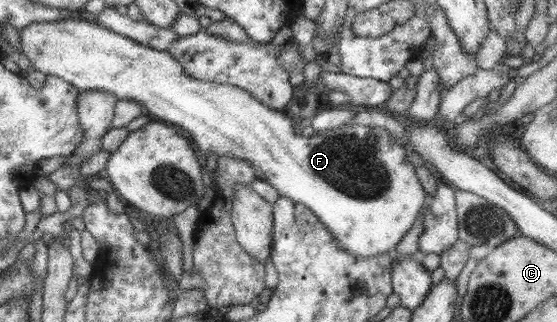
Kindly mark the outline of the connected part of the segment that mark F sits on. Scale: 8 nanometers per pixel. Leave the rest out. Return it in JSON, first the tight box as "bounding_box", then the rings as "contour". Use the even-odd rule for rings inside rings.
{"bounding_box":[18,17,425,257],"contour":[[[74,17],[65,19],[59,19],[49,22],[36,22],[26,24],[23,28],[18,29],[19,34],[19,54],[22,54],[31,63],[32,69],[38,70],[46,75],[57,76],[72,84],[79,91],[84,90],[104,90],[110,92],[117,100],[129,99],[137,101],[142,107],[145,107],[147,112],[153,114],[155,118],[159,118],[159,121],[169,122],[169,124],[177,124],[181,133],[190,134],[197,145],[198,153],[204,154],[205,157],[209,155],[215,155],[217,158],[221,156],[229,156],[229,158],[237,158],[237,160],[245,160],[249,162],[249,166],[253,168],[256,178],[261,178],[265,182],[269,182],[277,194],[281,194],[283,198],[287,200],[293,200],[293,202],[303,204],[305,208],[309,208],[317,220],[331,232],[331,236],[338,240],[340,247],[350,252],[356,257],[370,257],[379,255],[381,253],[390,253],[396,244],[403,239],[403,236],[409,231],[409,228],[413,225],[413,222],[417,220],[419,211],[423,208],[425,192],[419,184],[419,180],[415,174],[415,168],[413,164],[405,158],[405,150],[399,143],[395,143],[391,139],[391,135],[385,131],[382,127],[366,127],[365,129],[360,125],[350,126],[349,124],[341,125],[331,130],[325,130],[313,134],[311,136],[302,136],[297,134],[292,129],[291,119],[286,115],[284,110],[273,110],[267,108],[264,104],[261,104],[257,99],[250,95],[250,92],[243,90],[237,86],[231,86],[230,84],[221,84],[220,82],[211,82],[210,80],[197,80],[187,76],[181,65],[165,50],[158,51],[153,48],[137,44],[133,40],[129,40],[126,36],[121,36],[111,29],[107,30],[102,26],[99,26],[96,22],[88,22],[87,20],[81,20]]]}

